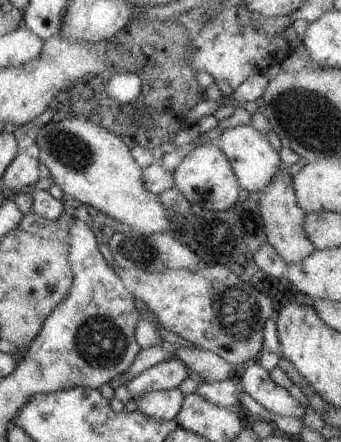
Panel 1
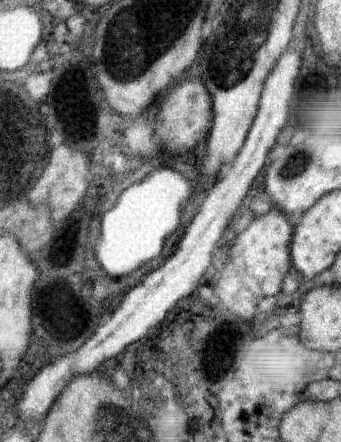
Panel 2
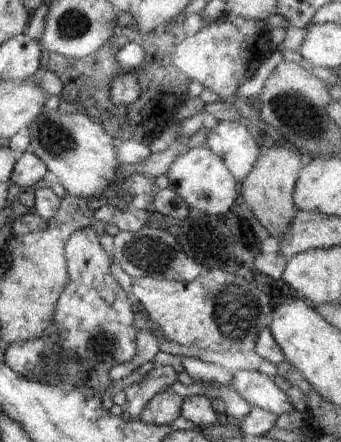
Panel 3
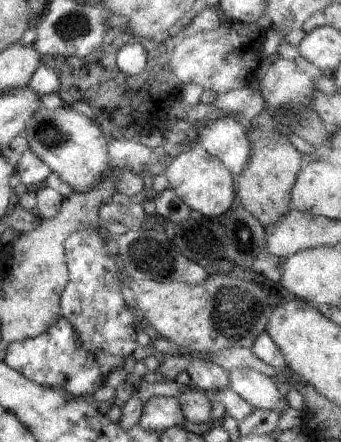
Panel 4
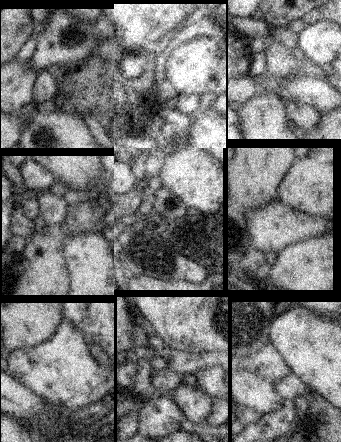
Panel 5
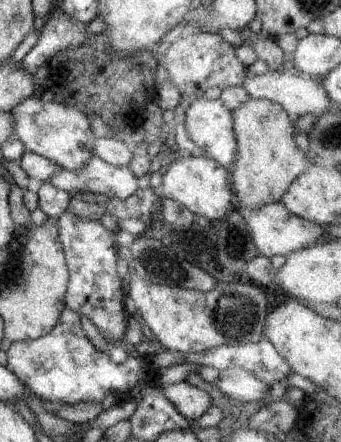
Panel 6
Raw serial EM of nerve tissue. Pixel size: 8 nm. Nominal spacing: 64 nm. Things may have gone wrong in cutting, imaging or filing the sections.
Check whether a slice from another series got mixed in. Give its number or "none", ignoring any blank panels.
2

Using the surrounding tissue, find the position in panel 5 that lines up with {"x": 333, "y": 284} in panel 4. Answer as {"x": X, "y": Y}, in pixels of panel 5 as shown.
{"x": 324, "y": 279}

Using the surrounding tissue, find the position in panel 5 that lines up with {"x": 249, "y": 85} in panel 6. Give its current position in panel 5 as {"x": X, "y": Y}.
{"x": 249, "y": 77}

